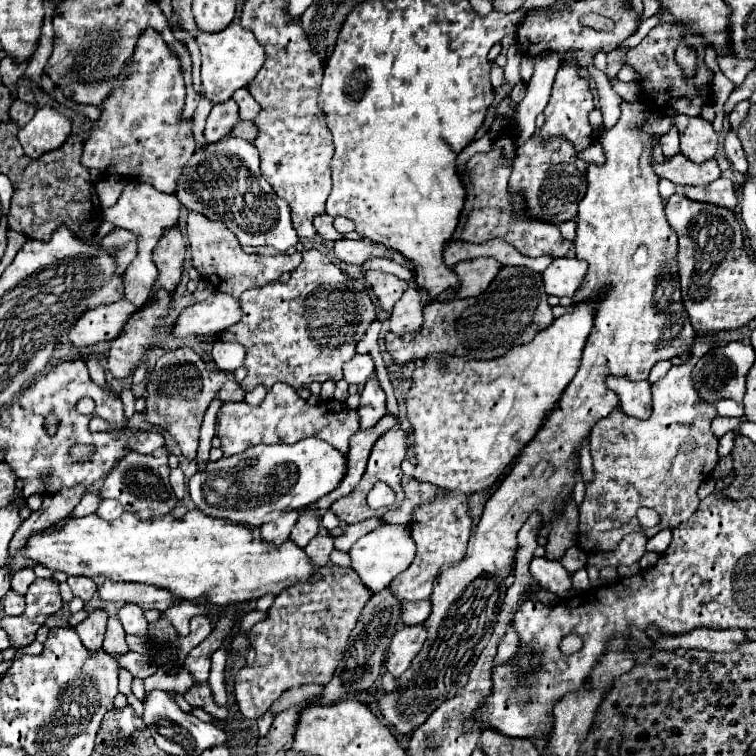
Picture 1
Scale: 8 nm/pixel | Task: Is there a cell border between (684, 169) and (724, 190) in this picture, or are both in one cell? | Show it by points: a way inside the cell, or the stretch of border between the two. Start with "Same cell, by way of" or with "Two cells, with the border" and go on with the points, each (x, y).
Two cells, with the border (680, 187), (686, 185), (709, 185), (710, 183), (717, 181), (721, 176)

